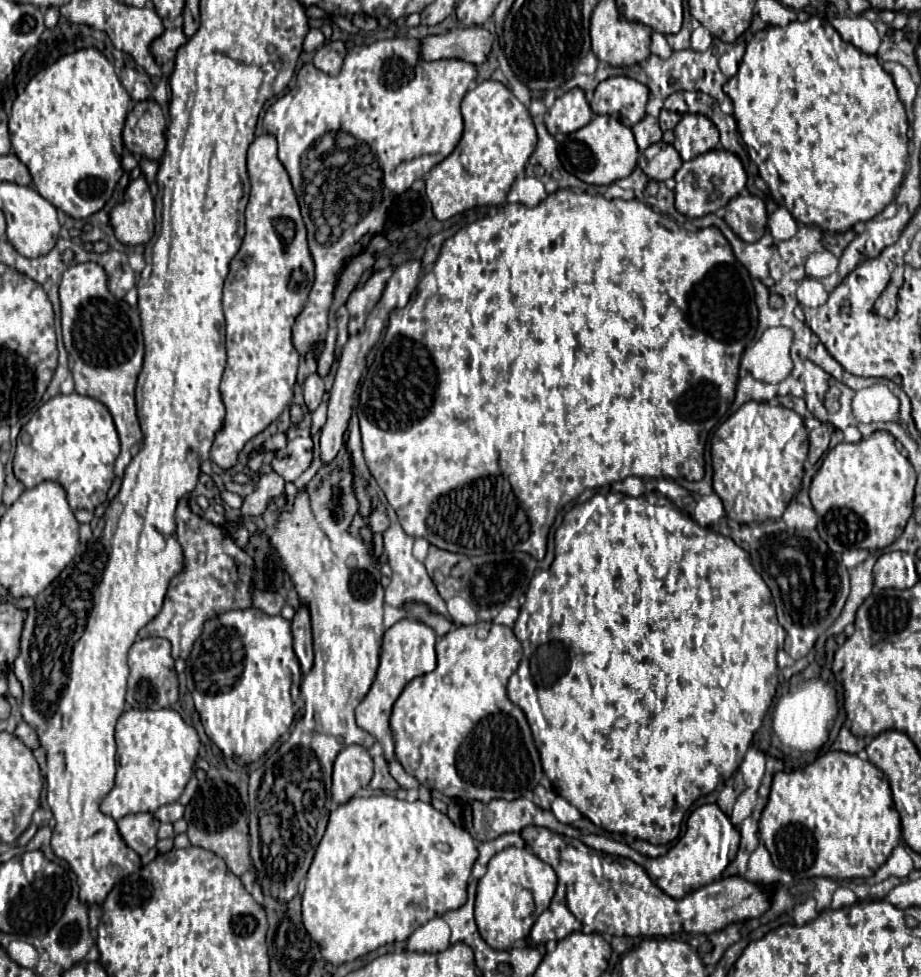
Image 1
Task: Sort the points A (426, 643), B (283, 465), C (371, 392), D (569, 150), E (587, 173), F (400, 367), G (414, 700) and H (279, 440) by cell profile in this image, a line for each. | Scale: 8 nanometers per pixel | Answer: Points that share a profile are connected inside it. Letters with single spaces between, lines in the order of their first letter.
A
B
C F
D E
G
H

